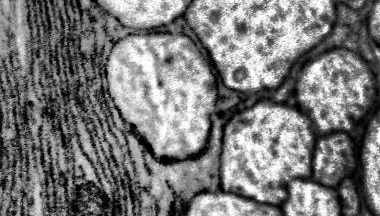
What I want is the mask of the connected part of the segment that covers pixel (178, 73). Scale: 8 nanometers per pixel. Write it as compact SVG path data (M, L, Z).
M138 33L120 39L106 61L108 93L134 131L150 147L156 159L188 159L196 157L206 149L210 135L210 115L216 111L218 99L216 77L212 73L210 61L202 57L194 41L186 35L172 33Z

